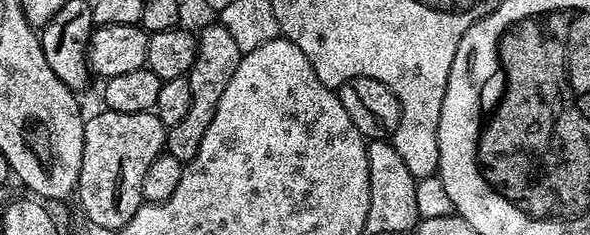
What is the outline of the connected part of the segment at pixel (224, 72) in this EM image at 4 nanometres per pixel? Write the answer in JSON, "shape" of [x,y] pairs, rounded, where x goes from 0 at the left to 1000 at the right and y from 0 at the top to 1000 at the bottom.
{"shape":[[[359,89],[344,136],[336,136],[331,255],[314,323],[327,396],[327,430],[320,443],[320,481],[314,481],[314,502],[300,515],[300,532],[285,553],[281,655],[300,668],[300,685],[307,685],[312,702],[322,694],[327,668],[334,668],[334,634],[341,634],[341,596],[361,515],[361,481],[368,481],[368,430],[375,430],[375,396],[381,396],[388,328],[402,311],[402,277],[412,238],[414,221],[402,209],[402,174],[395,174],[388,123],[381,123],[376,98]]]}

